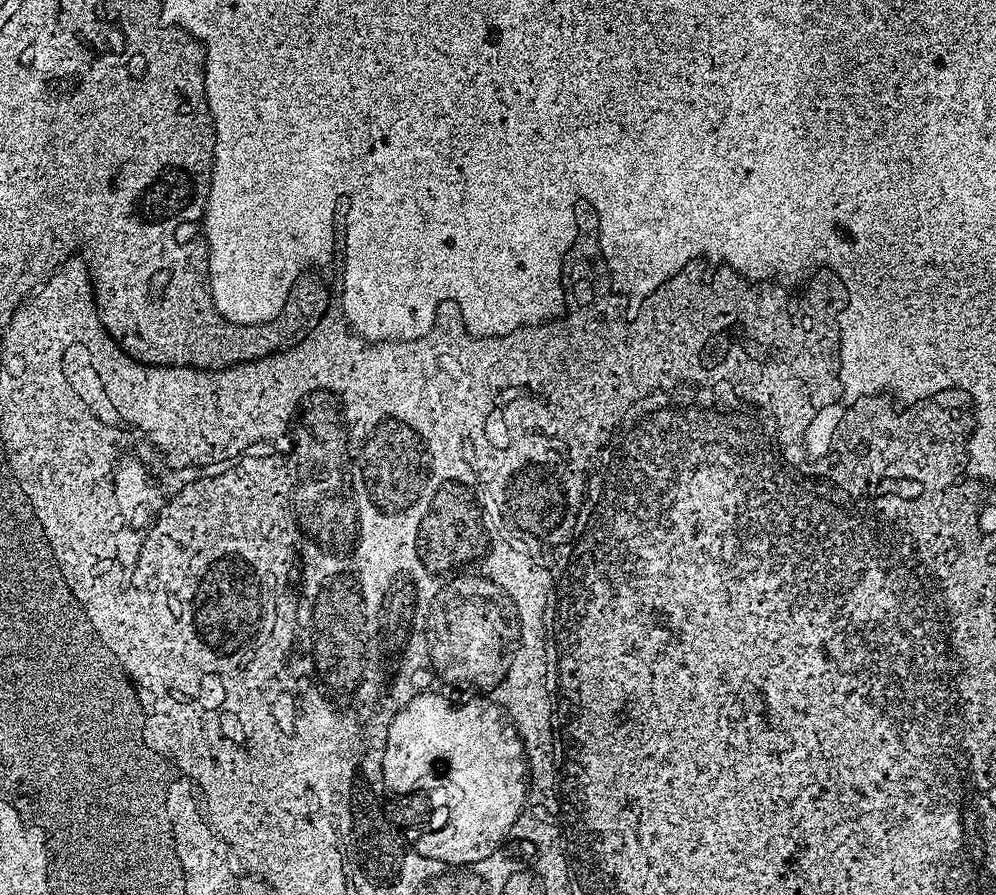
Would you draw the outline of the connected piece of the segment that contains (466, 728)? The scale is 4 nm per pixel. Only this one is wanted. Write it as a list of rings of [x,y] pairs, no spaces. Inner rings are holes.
[[[420,696],[420,700],[396,720],[382,784],[387,795],[389,792],[396,796],[396,804],[402,811],[412,812],[408,816],[410,847],[426,858],[447,864],[477,864],[482,858],[495,854],[503,845],[500,843],[509,839],[528,802],[520,743],[504,716],[500,716],[496,708],[488,708],[488,704],[472,704],[472,708],[452,712],[452,708],[448,708],[444,700],[436,700],[436,696]]]

